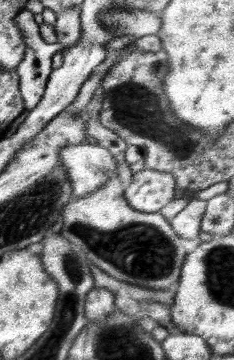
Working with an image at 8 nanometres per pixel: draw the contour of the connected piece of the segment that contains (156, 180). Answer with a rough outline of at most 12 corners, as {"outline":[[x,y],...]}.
{"outline":[[142,169],[123,196],[139,212],[160,212],[175,196],[176,178]]}

